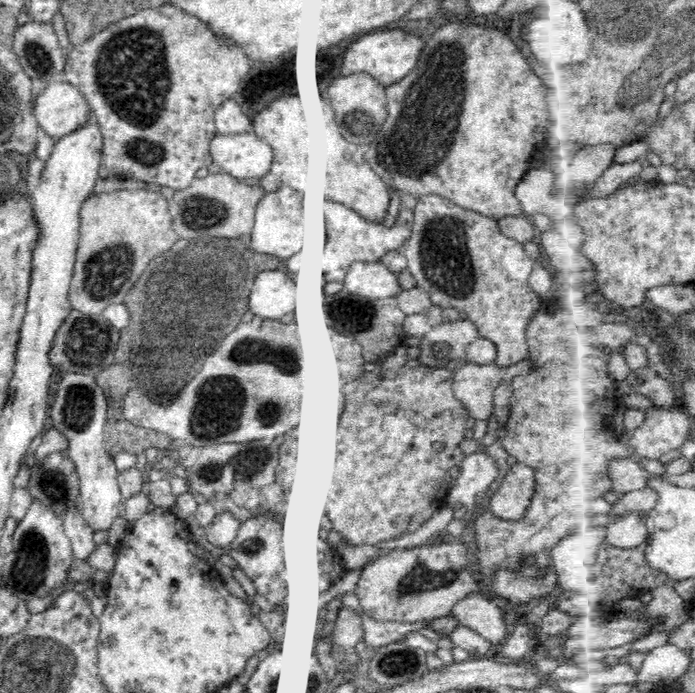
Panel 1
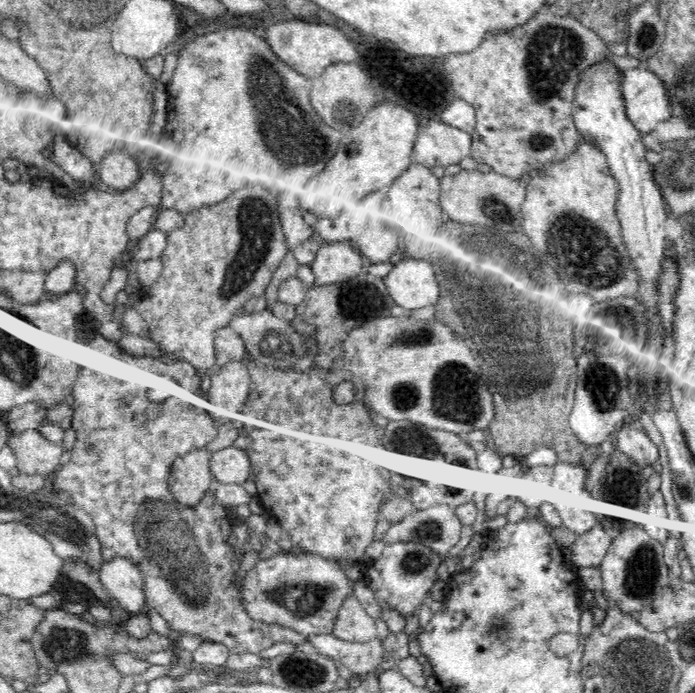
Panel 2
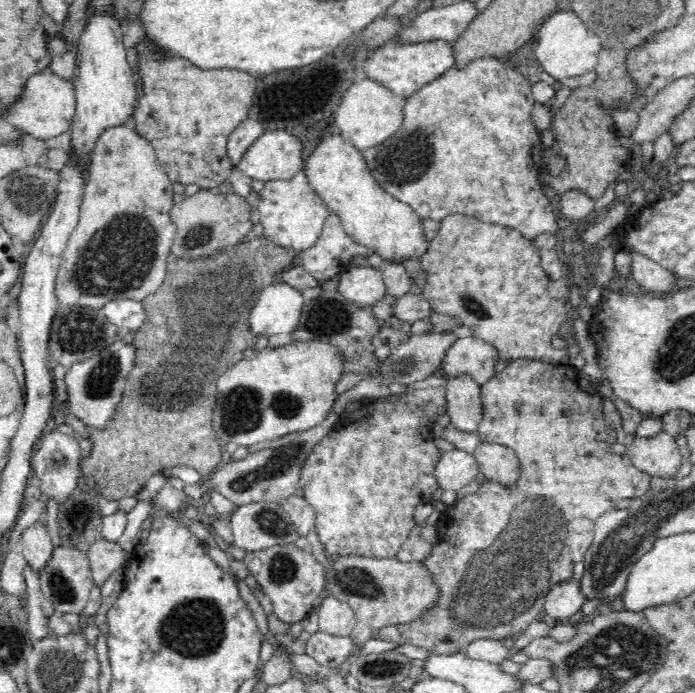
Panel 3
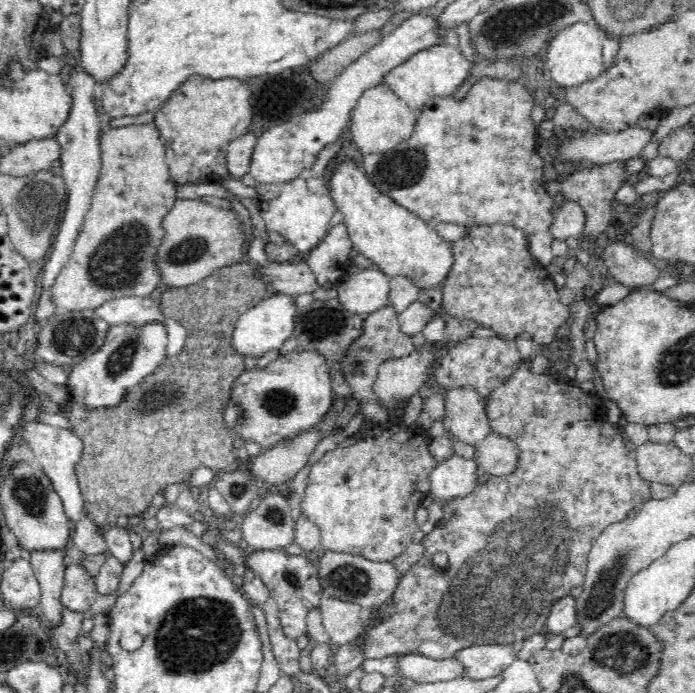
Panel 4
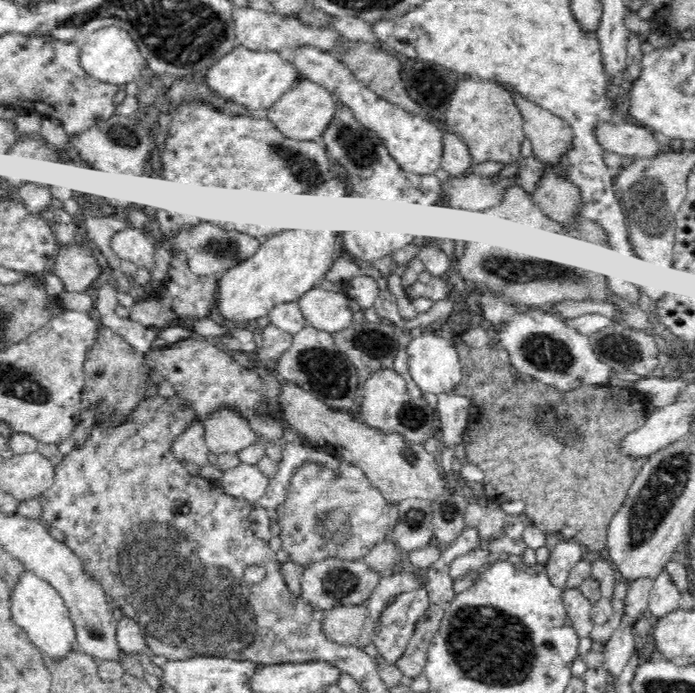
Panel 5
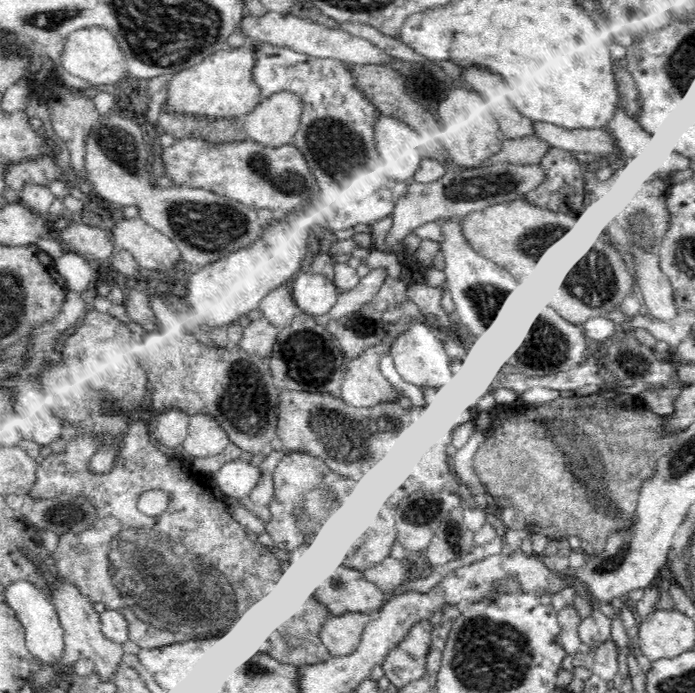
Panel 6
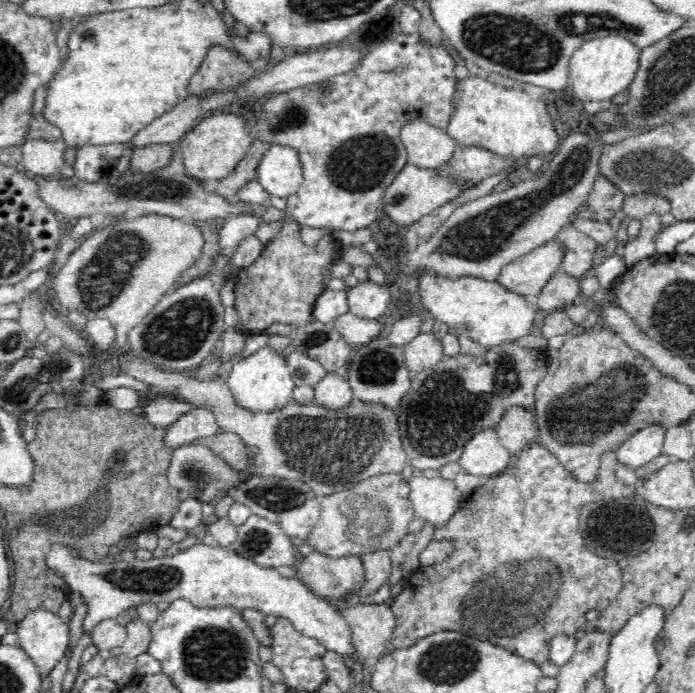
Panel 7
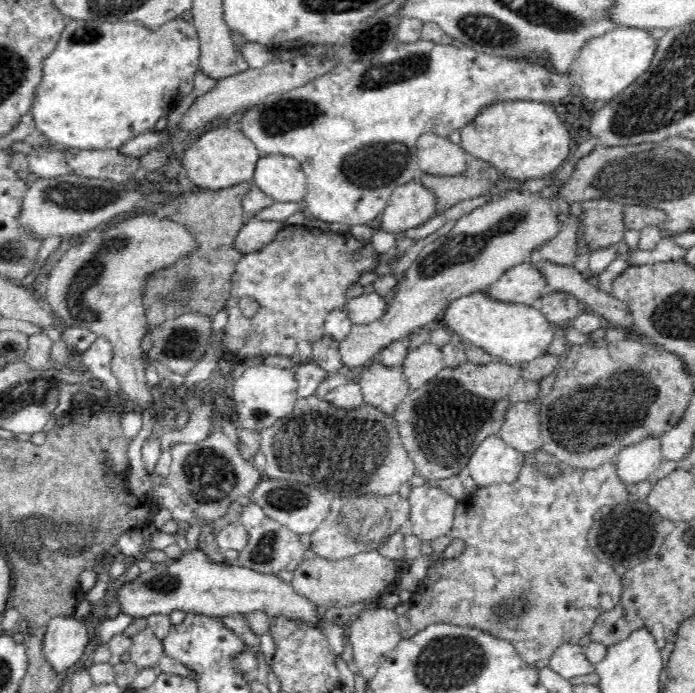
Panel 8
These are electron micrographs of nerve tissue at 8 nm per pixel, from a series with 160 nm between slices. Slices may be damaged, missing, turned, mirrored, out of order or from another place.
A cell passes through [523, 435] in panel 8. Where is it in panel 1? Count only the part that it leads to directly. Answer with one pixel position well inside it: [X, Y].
[513, 499]

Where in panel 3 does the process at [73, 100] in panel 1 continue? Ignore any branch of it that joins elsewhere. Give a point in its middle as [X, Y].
[47, 110]

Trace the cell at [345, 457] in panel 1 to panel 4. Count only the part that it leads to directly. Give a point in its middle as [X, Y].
[363, 497]

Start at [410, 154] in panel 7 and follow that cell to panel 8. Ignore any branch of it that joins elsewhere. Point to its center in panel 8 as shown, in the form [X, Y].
[436, 154]

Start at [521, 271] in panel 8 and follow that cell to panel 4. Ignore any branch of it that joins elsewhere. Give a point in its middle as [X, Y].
[570, 219]

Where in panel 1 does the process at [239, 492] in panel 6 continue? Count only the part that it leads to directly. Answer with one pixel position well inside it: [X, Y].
[478, 472]

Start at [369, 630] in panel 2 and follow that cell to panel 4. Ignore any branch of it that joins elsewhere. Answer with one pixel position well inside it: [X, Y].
[343, 621]

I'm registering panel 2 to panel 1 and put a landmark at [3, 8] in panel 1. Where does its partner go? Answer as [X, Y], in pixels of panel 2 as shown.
[686, 1]

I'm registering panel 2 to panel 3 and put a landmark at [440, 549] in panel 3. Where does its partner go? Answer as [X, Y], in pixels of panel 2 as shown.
[249, 554]

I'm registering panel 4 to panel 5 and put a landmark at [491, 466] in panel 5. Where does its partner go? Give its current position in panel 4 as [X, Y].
[201, 454]

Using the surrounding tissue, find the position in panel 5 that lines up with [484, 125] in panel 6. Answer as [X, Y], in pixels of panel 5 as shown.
[501, 124]

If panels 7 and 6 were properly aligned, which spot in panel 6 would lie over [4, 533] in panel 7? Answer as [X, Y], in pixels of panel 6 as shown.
[690, 538]

